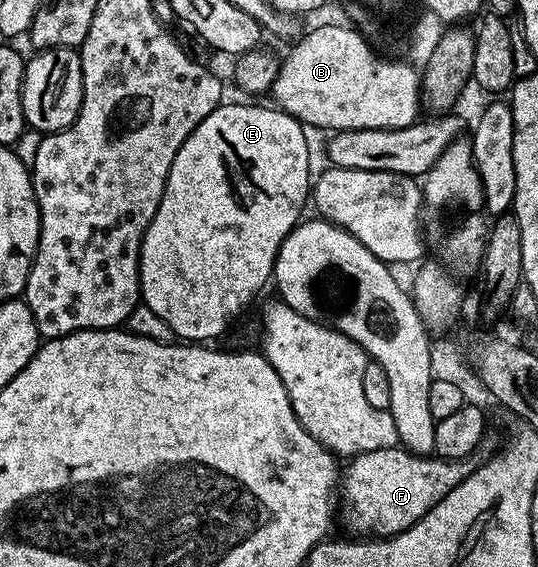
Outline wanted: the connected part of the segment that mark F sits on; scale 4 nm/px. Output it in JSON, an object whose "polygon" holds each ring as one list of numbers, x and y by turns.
{"polygon":[[399,446,356,454,346,465,341,474,341,522,343,518,351,533,348,535,370,536,375,540,392,538,417,524,476,467,471,458,444,460,413,454]]}

